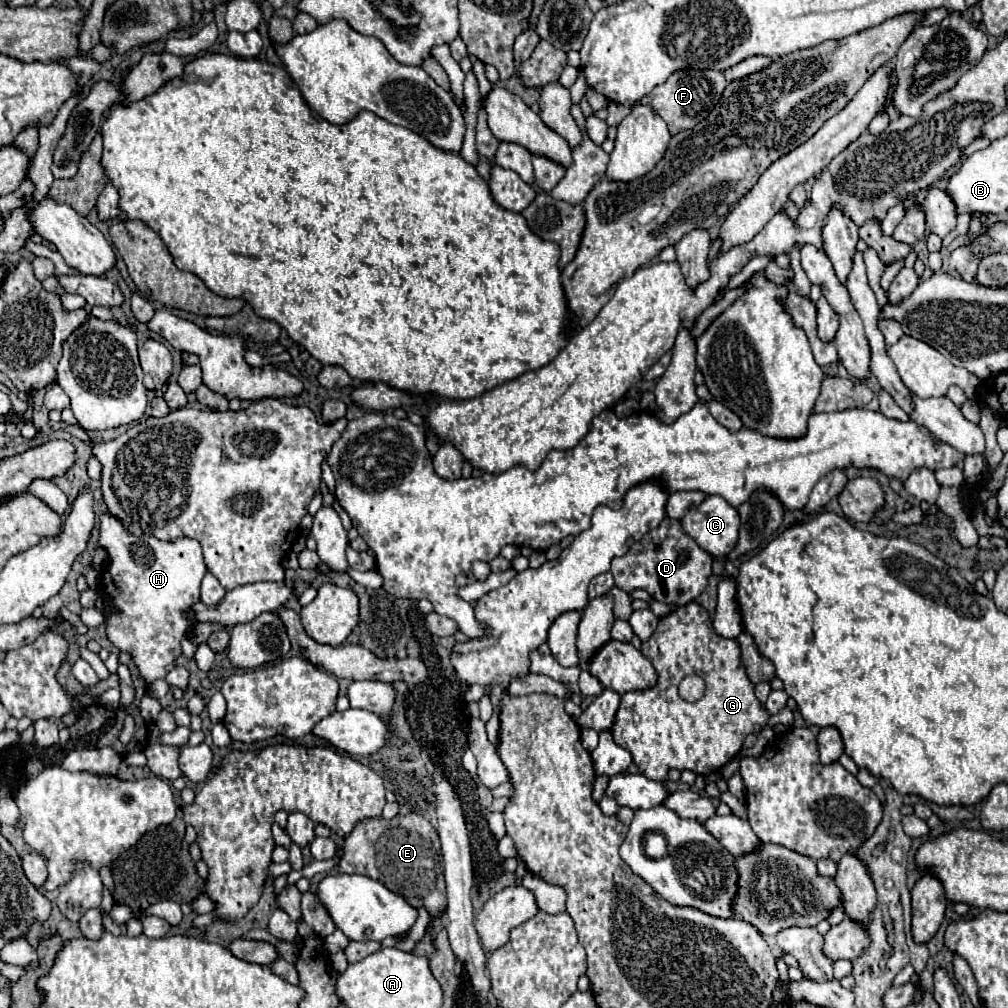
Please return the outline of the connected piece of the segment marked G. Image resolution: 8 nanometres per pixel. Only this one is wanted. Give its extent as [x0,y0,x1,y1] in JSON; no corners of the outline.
[611,603,769,781]

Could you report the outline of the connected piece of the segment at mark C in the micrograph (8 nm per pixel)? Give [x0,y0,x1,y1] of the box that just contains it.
[681,497,739,557]

